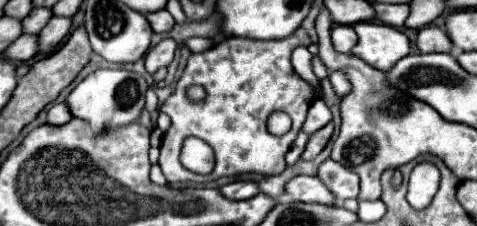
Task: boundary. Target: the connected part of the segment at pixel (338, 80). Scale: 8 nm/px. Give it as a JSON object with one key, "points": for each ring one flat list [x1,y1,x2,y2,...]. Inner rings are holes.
{"points":[[336,71,330,74,330,81,332,87,338,95,346,95,346,75,342,71]]}

